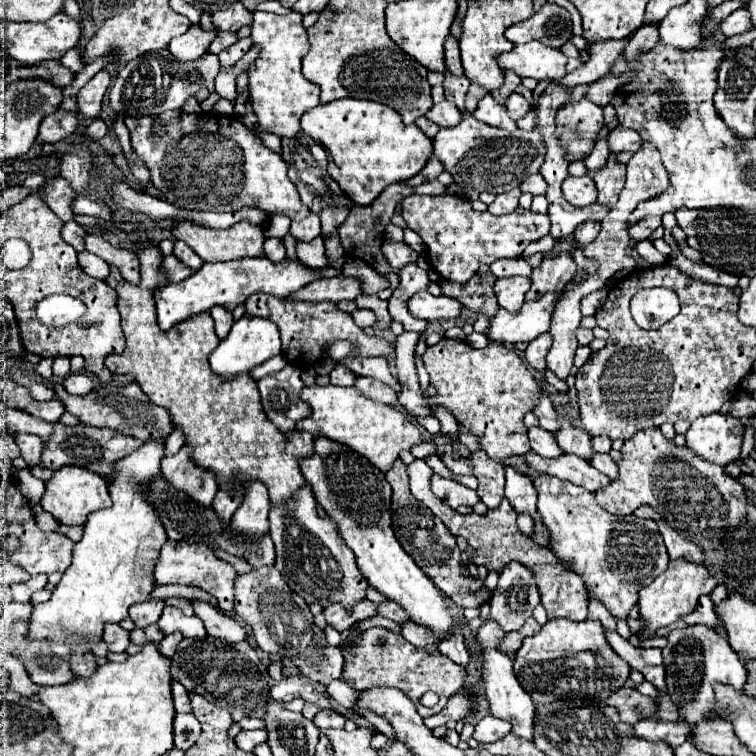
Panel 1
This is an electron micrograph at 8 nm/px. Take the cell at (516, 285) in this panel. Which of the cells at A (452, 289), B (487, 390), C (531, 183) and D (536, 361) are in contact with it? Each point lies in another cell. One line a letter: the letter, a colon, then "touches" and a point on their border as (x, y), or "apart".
A: touches (495, 293)
B: apart
C: apart
D: apart

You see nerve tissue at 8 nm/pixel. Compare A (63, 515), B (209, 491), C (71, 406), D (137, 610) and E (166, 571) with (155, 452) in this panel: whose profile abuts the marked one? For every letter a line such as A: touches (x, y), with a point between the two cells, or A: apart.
A: touches (103, 507)
B: touches (160, 466)
C: touches (154, 437)
D: touches (135, 602)
E: touches (155, 561)

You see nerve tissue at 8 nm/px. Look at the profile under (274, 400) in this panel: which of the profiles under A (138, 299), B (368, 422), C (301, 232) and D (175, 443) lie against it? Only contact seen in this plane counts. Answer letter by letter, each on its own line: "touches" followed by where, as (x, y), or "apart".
A: touches (266, 414)
B: touches (307, 404)
C: apart
D: apart

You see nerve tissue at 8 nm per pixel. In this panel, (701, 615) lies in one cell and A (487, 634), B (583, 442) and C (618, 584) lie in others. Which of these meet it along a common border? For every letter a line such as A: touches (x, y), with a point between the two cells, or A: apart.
A: apart
B: apart
C: apart

